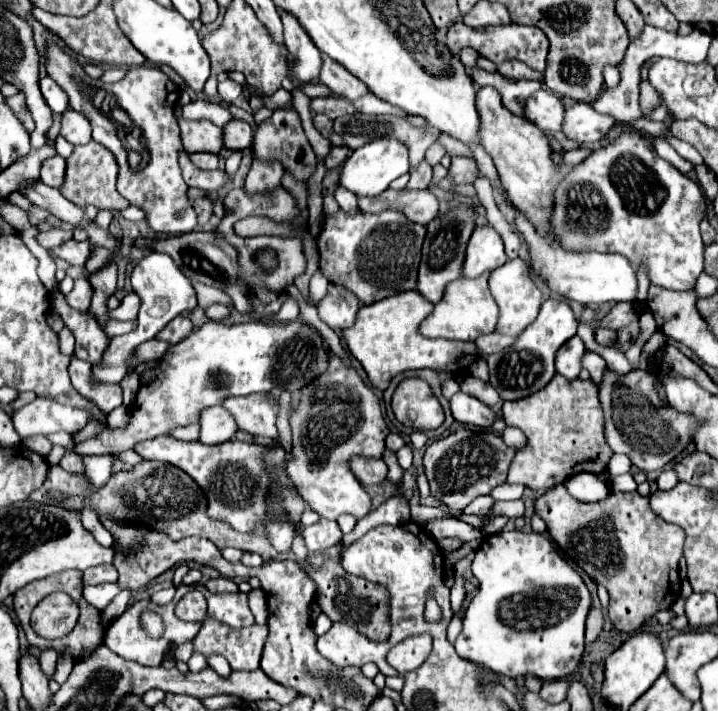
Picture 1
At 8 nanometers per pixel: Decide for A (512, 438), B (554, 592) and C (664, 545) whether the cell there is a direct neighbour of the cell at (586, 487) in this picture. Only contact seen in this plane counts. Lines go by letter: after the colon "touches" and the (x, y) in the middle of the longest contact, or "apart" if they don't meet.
A: apart
B: apart
C: touches (580, 499)

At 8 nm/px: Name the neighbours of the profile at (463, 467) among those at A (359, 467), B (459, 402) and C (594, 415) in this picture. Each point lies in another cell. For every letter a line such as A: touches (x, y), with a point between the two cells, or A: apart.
A: apart
B: touches (477, 427)
C: touches (509, 466)

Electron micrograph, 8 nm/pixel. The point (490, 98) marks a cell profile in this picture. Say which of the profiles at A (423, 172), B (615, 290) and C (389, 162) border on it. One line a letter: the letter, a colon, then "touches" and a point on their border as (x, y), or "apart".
A: apart
B: touches (531, 222)
C: apart

